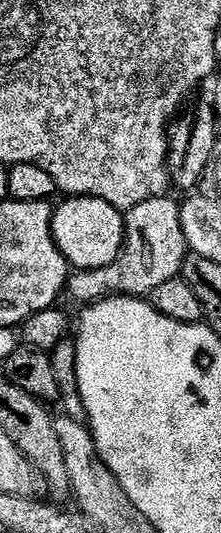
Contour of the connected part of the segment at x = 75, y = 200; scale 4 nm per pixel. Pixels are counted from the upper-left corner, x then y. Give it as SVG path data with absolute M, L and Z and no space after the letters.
M70 196L54 208L52 234L71 269L87 272L111 264L126 237L123 213L95 196Z

